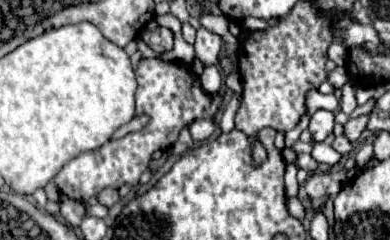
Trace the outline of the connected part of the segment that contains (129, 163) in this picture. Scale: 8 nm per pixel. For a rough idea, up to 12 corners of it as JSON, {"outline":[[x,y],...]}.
{"outline":[[141,58],[141,130],[83,152],[53,178],[85,202],[137,186],[155,150],[195,120],[213,120],[221,92],[179,60]]}

